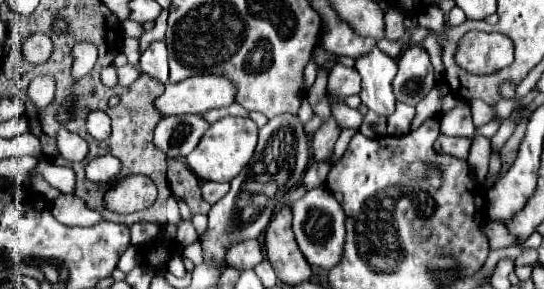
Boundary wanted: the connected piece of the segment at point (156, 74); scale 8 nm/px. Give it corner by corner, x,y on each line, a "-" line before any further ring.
151,42
147,50
141,54
141,70
143,74
167,84
169,66
167,66
167,46
165,42

